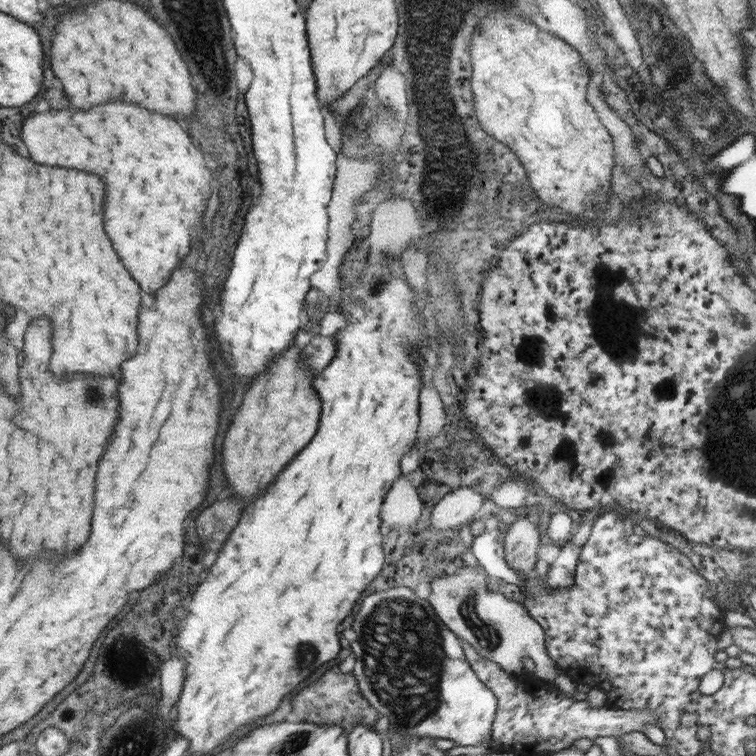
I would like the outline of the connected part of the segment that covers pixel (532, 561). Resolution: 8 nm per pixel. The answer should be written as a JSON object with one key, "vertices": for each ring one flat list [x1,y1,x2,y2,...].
{"vertices":[[518,517,510,522,510,528,503,541,506,565,522,580,534,573,538,561,536,552,540,546,539,532,533,518]]}

